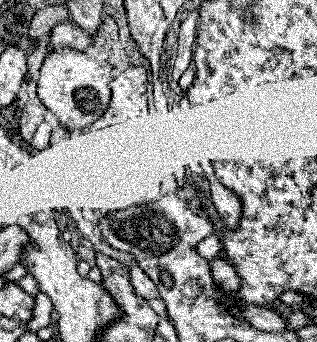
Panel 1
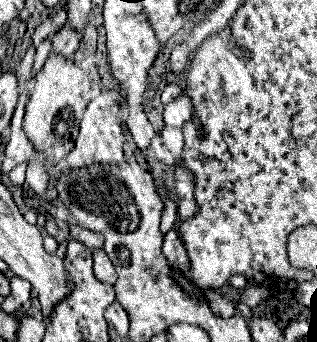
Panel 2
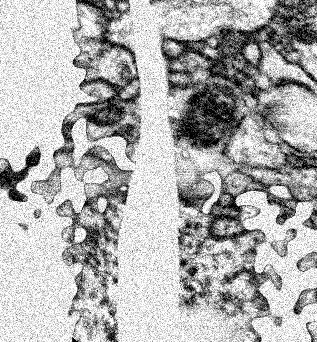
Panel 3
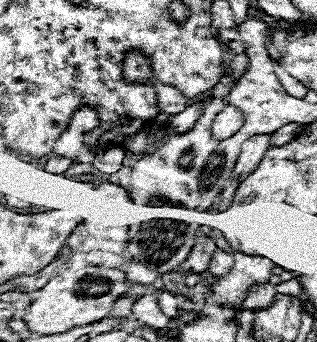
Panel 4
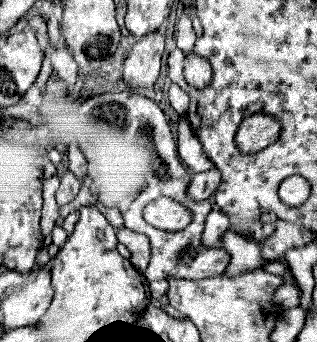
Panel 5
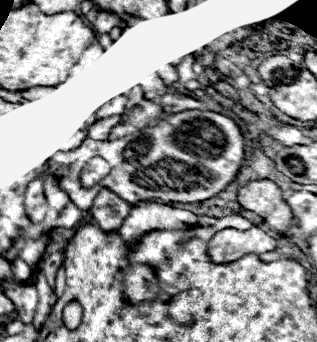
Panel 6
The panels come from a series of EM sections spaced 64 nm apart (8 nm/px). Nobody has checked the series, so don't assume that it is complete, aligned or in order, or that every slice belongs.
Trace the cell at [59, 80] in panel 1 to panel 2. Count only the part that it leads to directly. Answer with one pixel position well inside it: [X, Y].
[53, 114]

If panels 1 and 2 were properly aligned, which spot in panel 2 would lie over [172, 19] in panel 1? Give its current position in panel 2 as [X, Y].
[163, 41]

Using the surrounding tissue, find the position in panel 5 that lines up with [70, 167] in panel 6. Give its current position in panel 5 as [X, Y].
[166, 241]

